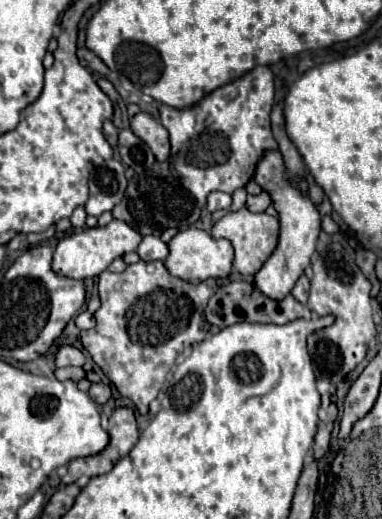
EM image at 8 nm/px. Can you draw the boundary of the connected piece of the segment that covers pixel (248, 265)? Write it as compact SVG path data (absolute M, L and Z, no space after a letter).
M239 209L239 211L229 211L225 217L221 217L211 231L213 237L225 237L231 241L235 249L235 259L233 267L241 275L255 275L263 263L269 259L277 245L277 235L279 235L279 221L277 217L271 217L267 213L251 213L249 209Z

